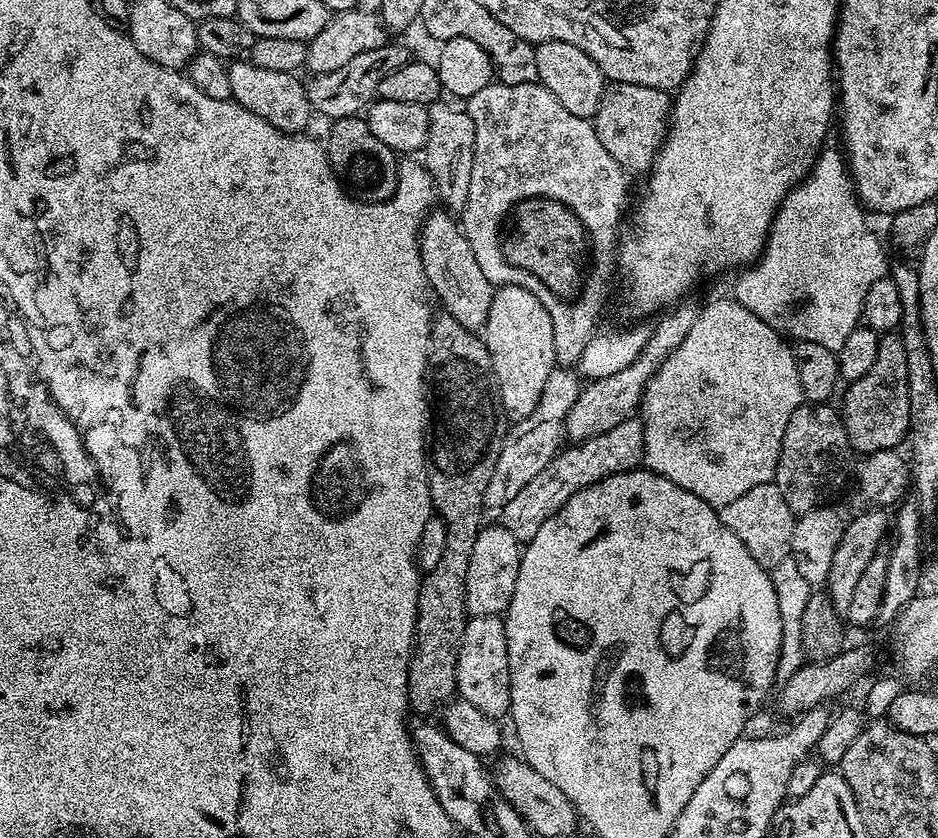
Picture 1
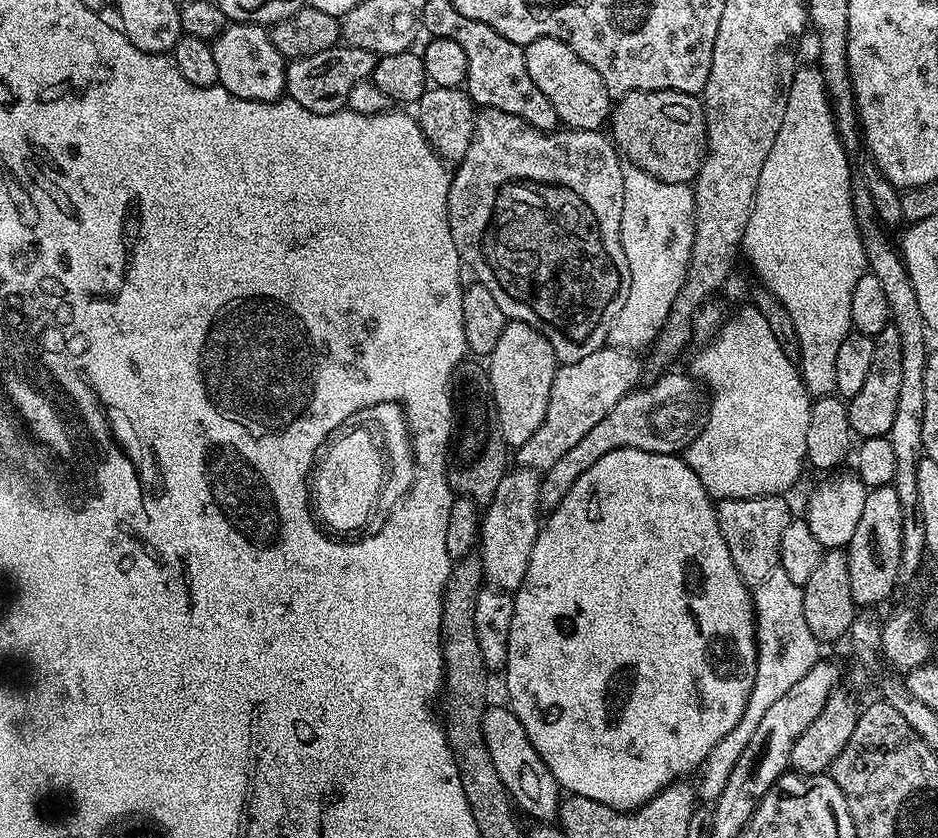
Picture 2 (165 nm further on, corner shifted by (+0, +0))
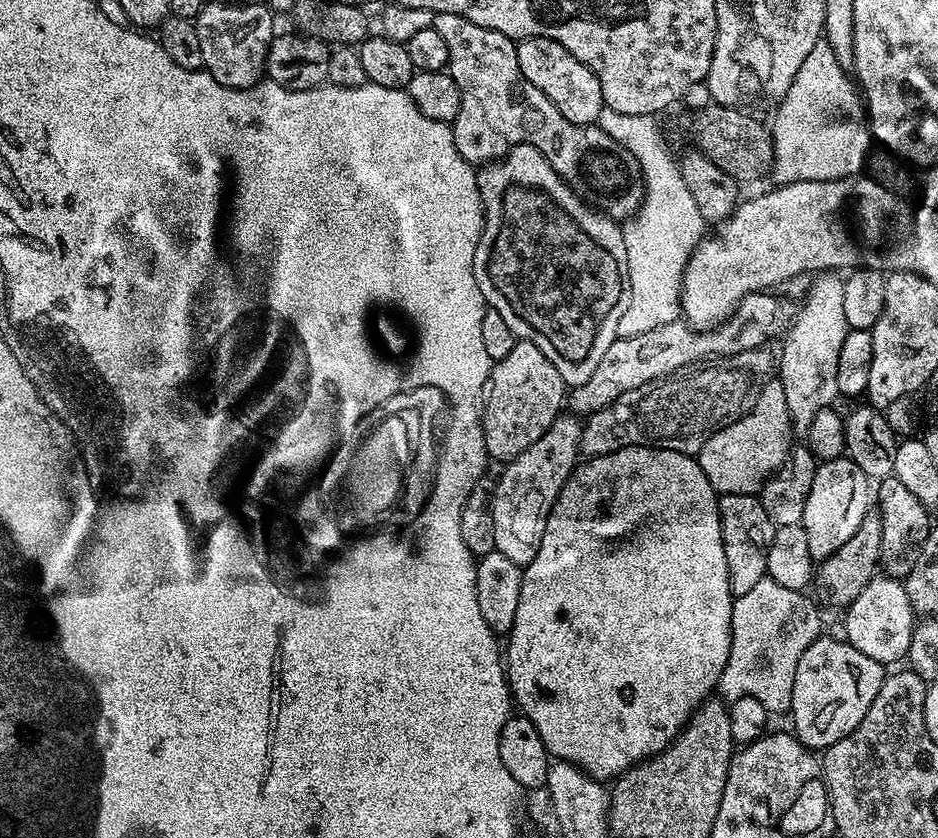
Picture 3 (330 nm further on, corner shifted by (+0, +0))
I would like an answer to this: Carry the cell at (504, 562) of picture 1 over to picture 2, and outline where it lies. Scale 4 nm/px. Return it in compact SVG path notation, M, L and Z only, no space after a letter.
M513 467L504 473L502 482L498 482L498 490L494 490L494 498L483 509L478 559L484 567L485 581L493 588L515 593L522 578L526 578L530 550L534 550L536 534L542 523L541 479L541 473L532 468Z

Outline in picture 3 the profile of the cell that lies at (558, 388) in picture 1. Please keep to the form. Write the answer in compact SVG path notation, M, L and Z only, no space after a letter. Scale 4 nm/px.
M771 291L755 292L742 298L733 312L715 328L699 330L690 327L683 319L678 319L634 338L617 338L610 350L606 350L602 362L598 362L598 370L594 370L594 374L590 374L590 378L586 378L582 386L567 393L567 407L576 414L591 414L610 406L618 398L622 398L622 394L630 394L630 390L638 390L638 386L646 386L688 368L699 360L711 360L714 356L742 354L742 350L764 348L767 340L772 340L775 336L776 339L783 337L798 311L795 303L792 305L788 300L779 300L772 295L776 294Z

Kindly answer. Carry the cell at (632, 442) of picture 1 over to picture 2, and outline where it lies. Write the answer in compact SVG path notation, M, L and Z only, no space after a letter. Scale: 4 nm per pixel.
M667 372L660 374L665 376L658 377L646 388L640 386L627 392L618 406L614 406L614 410L610 410L610 414L606 414L606 418L598 422L598 426L591 428L582 437L578 446L566 450L566 454L562 454L562 458L558 458L558 462L554 462L554 466L543 473L540 481L540 503L545 509L556 508L558 502L566 498L566 490L570 490L570 486L574 486L574 482L578 482L578 478L582 478L582 474L586 474L586 470L590 470L590 466L594 466L594 462L598 462L598 458L602 458L602 454L610 450L637 448L658 454L680 454L687 449L690 442L694 442L694 438L698 438L708 421L709 393L691 375Z

